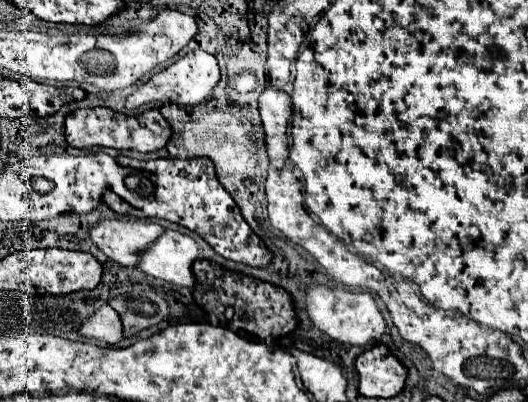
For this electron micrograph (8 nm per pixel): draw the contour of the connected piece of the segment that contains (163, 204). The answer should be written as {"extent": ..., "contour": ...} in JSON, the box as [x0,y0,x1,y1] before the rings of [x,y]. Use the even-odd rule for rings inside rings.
{"extent":[154,157,272,267],"contour":[[[206,157],[196,159],[160,159],[156,165],[156,179],[160,181],[160,195],[156,197],[154,215],[178,223],[194,233],[198,233],[218,255],[232,259],[236,263],[264,267],[272,261],[272,253],[266,249],[262,239],[254,235],[244,217],[240,215],[238,205],[220,185],[214,173],[214,165]]]}

